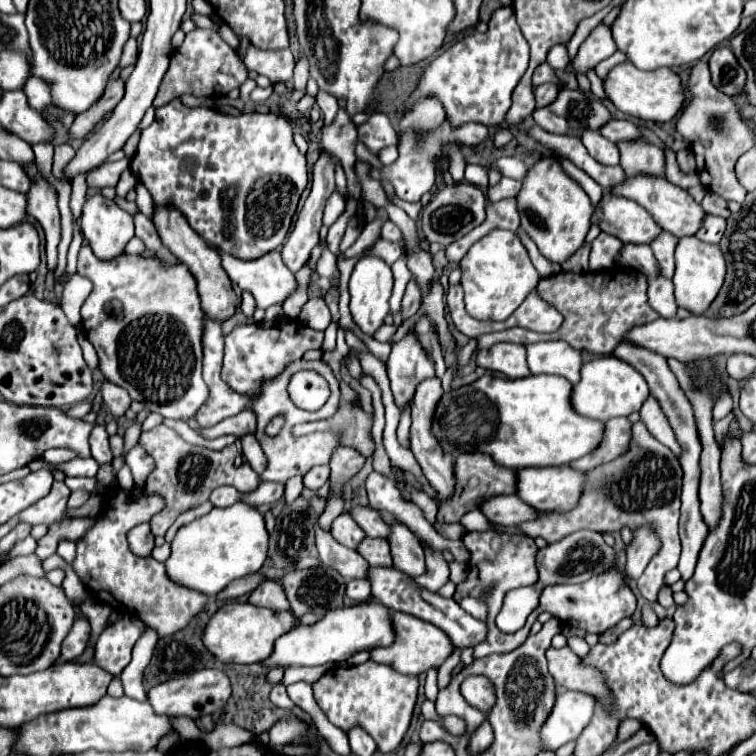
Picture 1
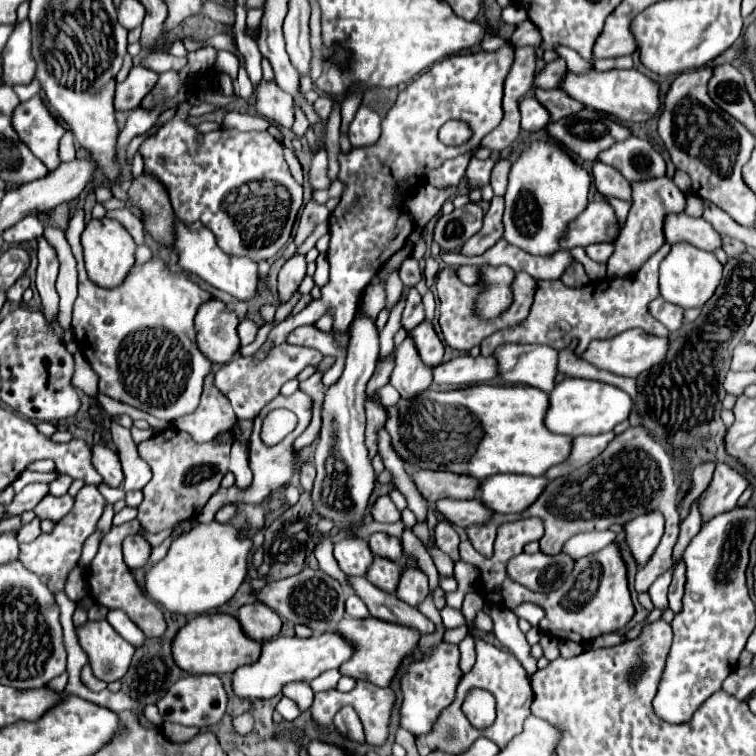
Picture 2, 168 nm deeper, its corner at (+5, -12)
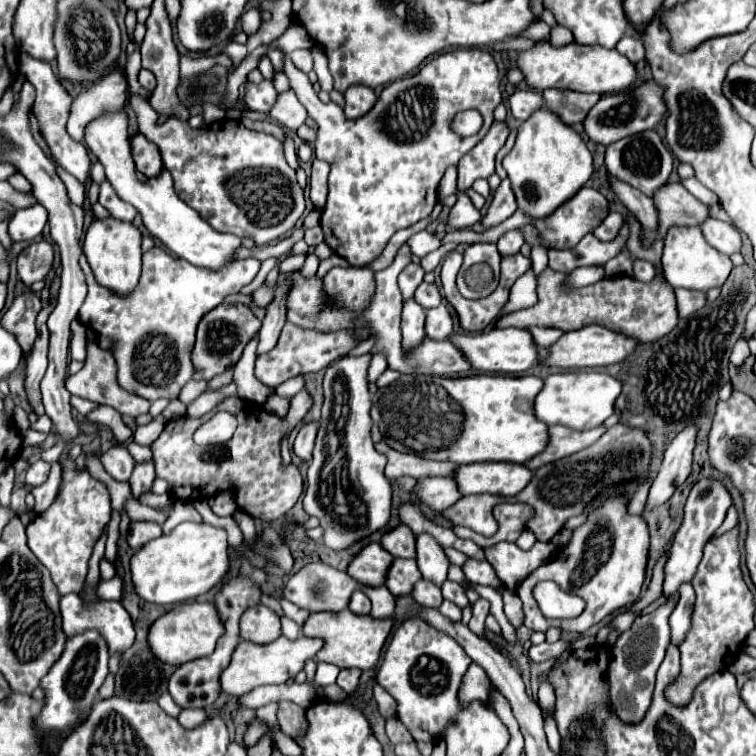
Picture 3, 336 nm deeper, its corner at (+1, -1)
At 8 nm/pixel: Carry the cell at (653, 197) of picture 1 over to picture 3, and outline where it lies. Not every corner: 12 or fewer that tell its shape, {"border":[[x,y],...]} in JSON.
{"border":[[708,219],[700,225],[706,241],[724,255],[742,247],[740,231]]}

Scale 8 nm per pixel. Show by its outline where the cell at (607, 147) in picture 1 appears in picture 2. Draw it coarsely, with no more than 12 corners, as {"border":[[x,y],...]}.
{"border":[[592,162],[600,194],[630,202],[630,182],[608,164]]}

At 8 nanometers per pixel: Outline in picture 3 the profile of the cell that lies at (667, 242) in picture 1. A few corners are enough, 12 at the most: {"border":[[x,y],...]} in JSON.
{"border":[[566,275],[538,277],[536,305],[496,327],[588,325],[642,345],[678,325],[672,287],[602,279],[562,291]]}

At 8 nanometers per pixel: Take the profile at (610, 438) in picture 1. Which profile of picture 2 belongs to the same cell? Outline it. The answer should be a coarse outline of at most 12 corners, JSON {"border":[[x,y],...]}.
{"border":[[614,432],[578,436],[566,462],[546,472],[548,480],[566,476],[600,456]]}

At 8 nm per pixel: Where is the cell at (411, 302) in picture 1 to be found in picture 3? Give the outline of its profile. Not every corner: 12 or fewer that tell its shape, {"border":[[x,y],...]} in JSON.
{"border":[[434,283],[418,285],[414,299],[424,309],[442,303]]}

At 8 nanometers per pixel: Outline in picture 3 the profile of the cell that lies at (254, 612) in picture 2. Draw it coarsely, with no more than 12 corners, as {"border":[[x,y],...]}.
{"border":[[266,605],[246,609],[240,639],[272,643],[282,635],[280,617]]}

